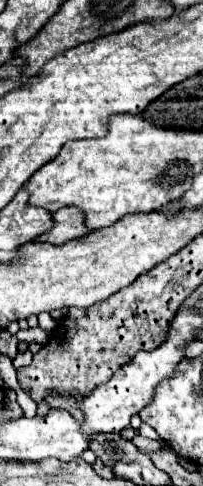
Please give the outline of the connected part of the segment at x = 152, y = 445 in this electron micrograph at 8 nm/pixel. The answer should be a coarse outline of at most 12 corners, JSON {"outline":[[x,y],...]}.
{"outline":[[135,436],[133,443],[144,451],[156,452],[162,448],[158,441]]}

